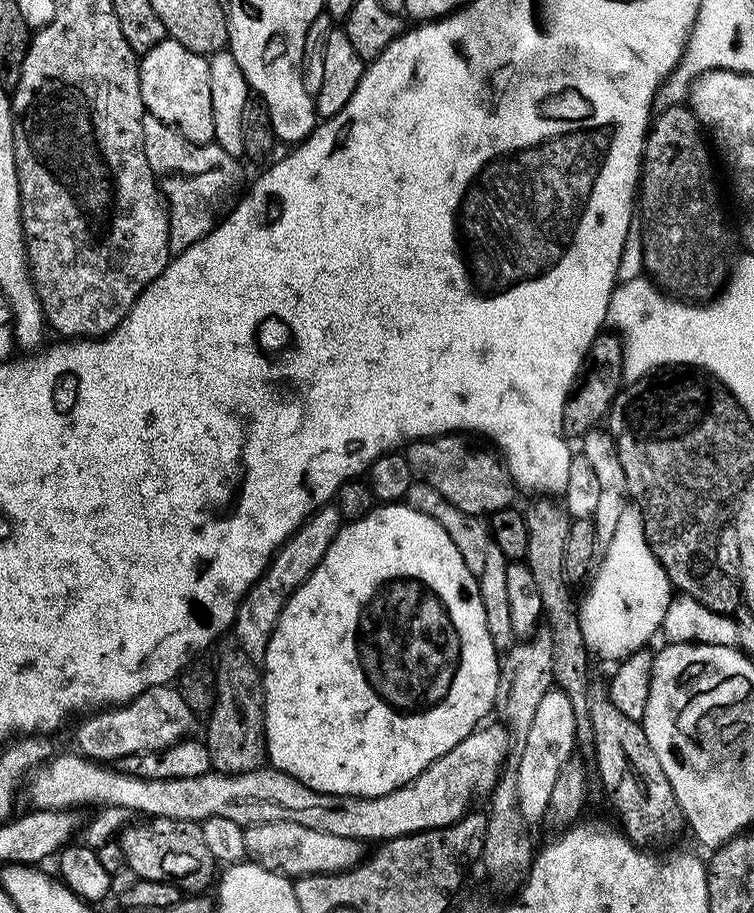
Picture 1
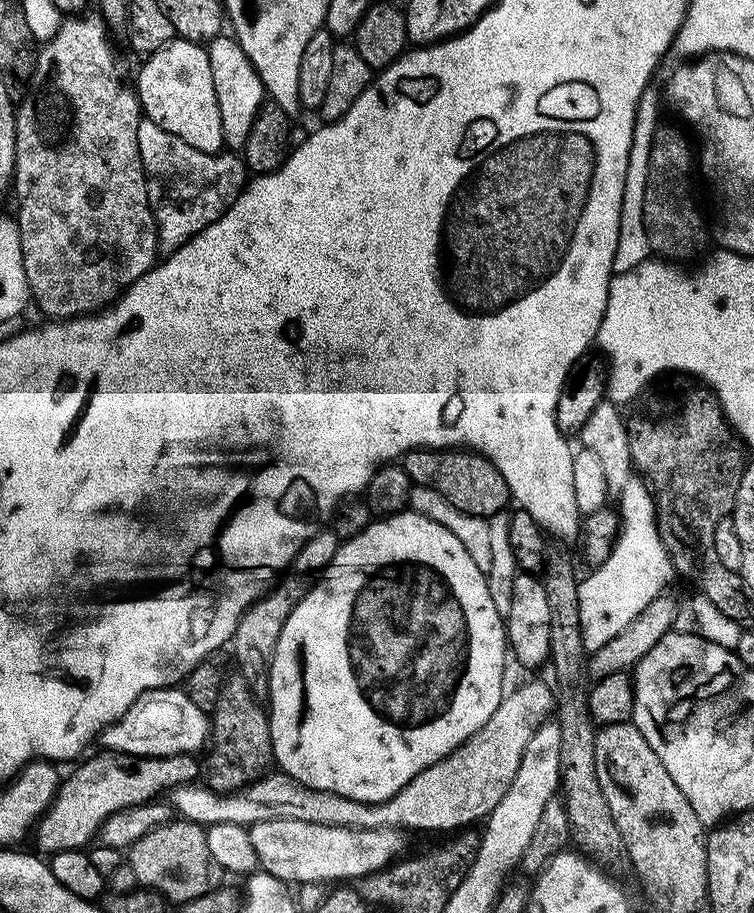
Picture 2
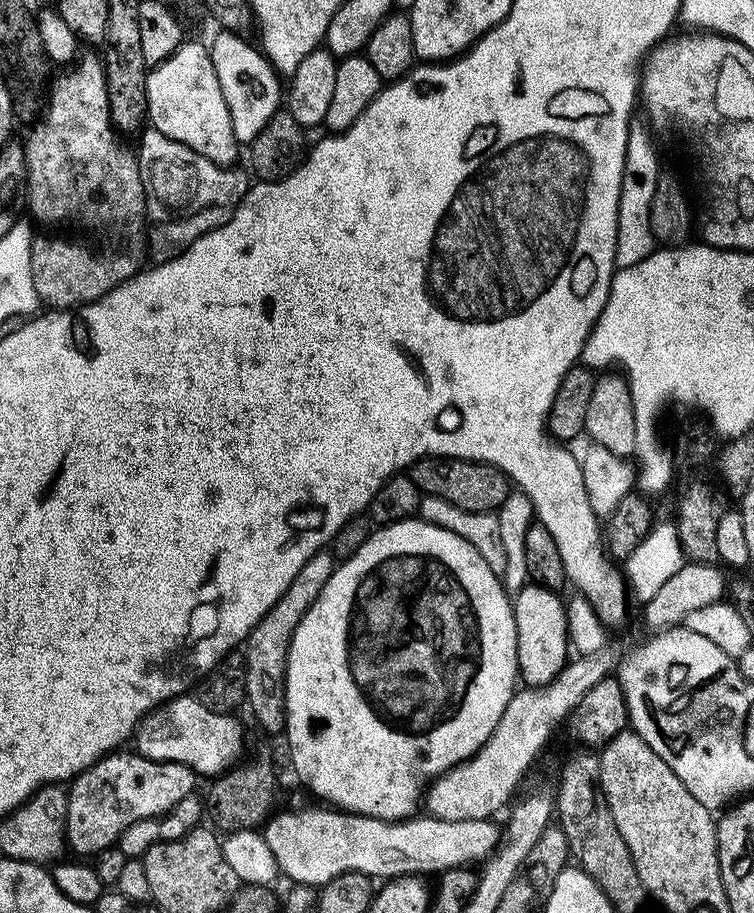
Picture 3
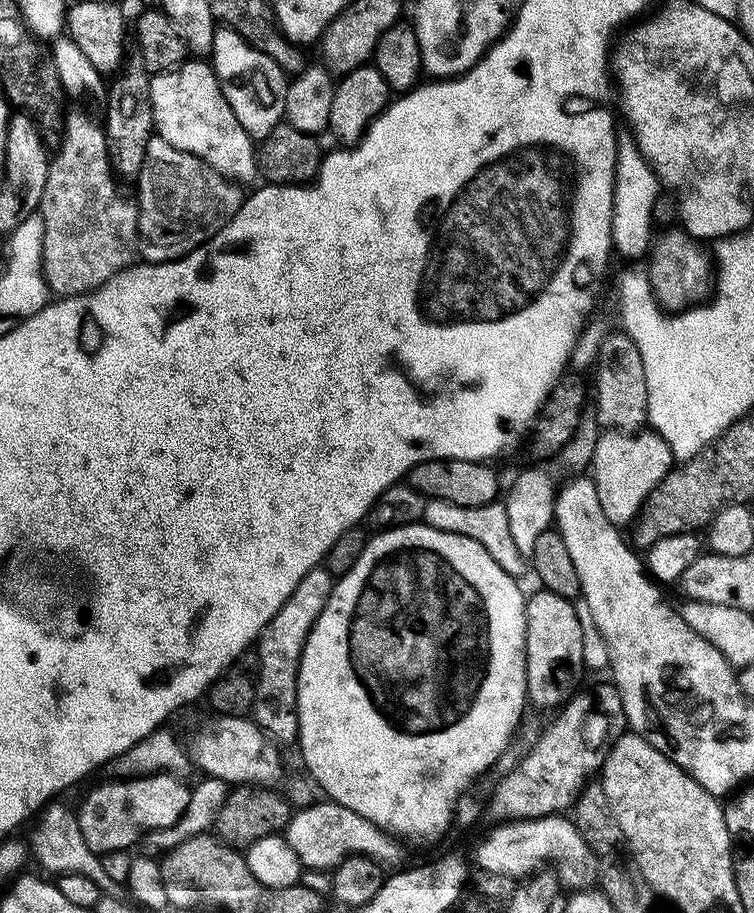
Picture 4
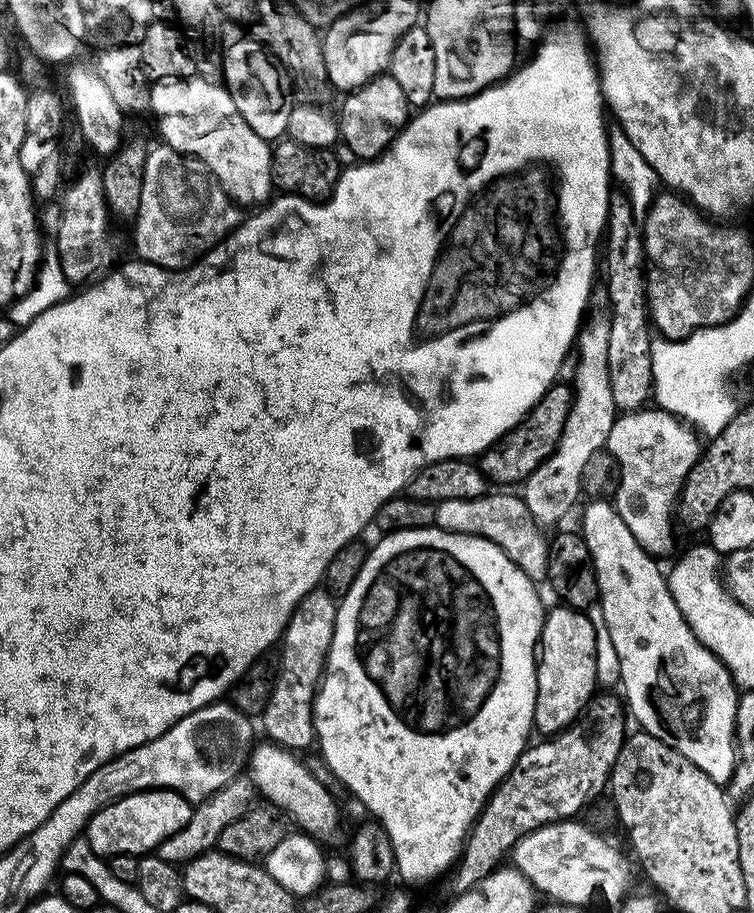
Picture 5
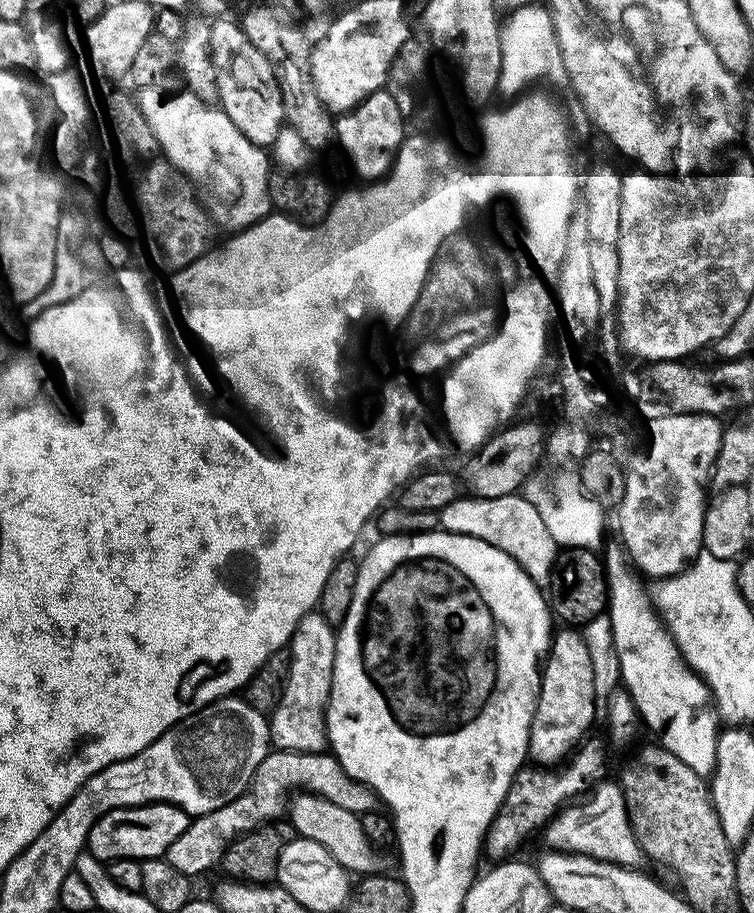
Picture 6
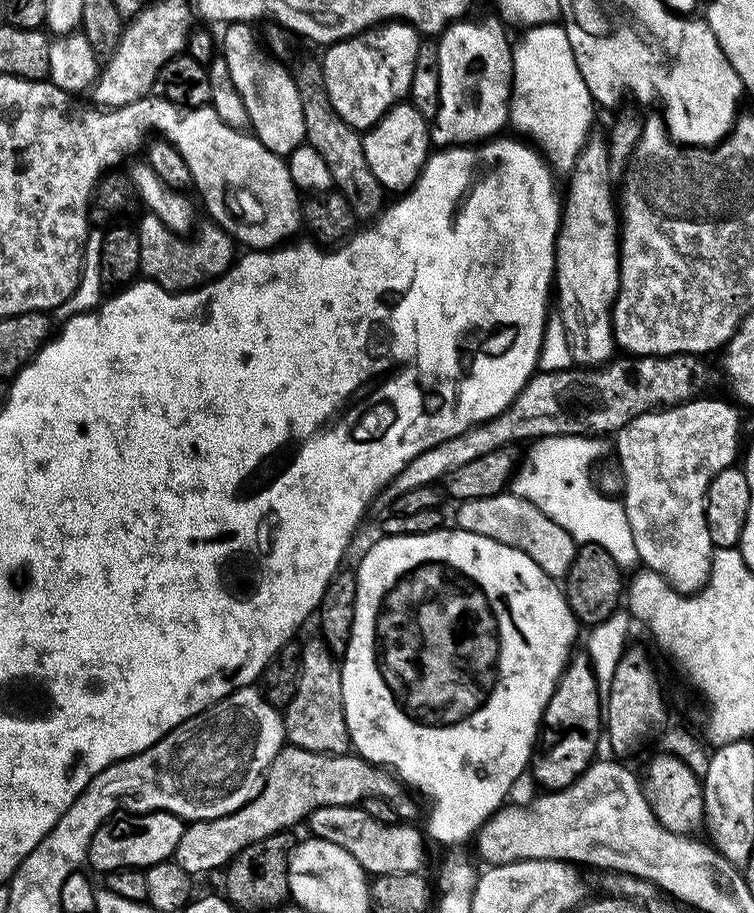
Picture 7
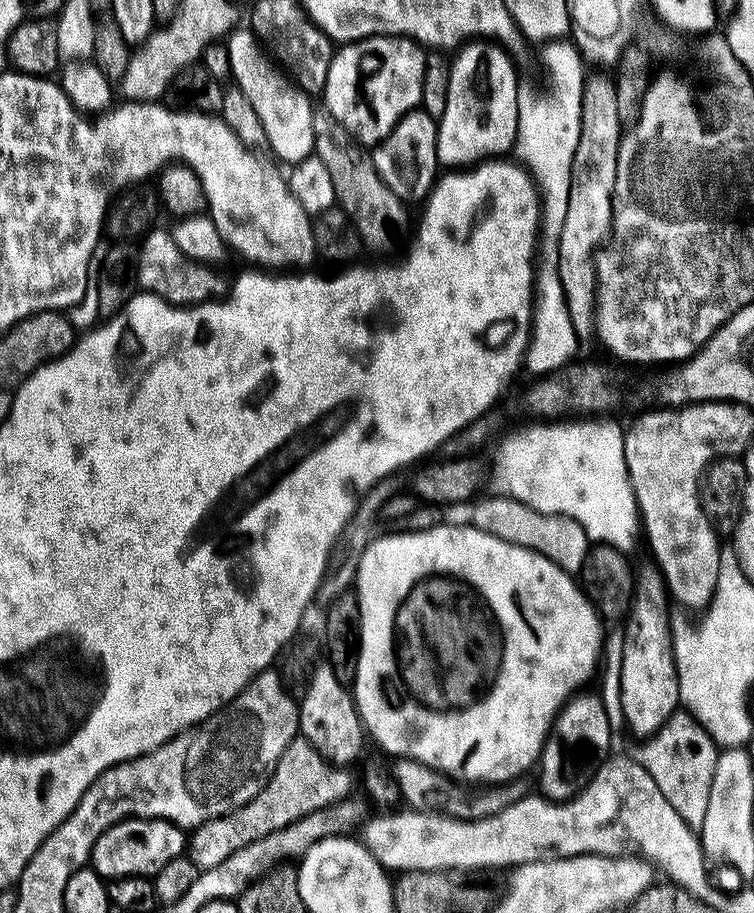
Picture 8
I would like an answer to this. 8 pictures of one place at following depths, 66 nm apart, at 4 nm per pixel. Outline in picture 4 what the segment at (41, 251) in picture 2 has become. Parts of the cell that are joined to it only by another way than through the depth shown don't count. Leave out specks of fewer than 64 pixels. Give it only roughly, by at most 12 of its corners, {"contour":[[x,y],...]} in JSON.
{"contour":[[63,117],[38,207],[49,293],[138,260],[140,209],[104,130]]}

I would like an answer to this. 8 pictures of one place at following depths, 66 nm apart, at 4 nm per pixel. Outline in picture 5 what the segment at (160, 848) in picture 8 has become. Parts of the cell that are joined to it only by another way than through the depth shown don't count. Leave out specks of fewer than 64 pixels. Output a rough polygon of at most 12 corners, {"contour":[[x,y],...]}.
{"contour":[[171,790],[135,792],[88,819],[96,856],[155,853],[194,806]]}

